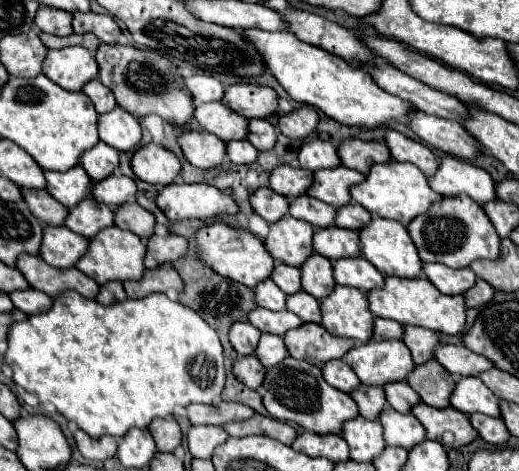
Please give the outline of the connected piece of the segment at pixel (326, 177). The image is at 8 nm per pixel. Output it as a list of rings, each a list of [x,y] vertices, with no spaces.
[[[339,164],[337,168],[331,168],[331,170],[315,170],[313,182],[311,182],[307,194],[339,208],[339,206],[345,206],[347,202],[351,202],[349,186],[359,184],[361,180],[363,180],[361,172],[345,168],[343,164]]]

